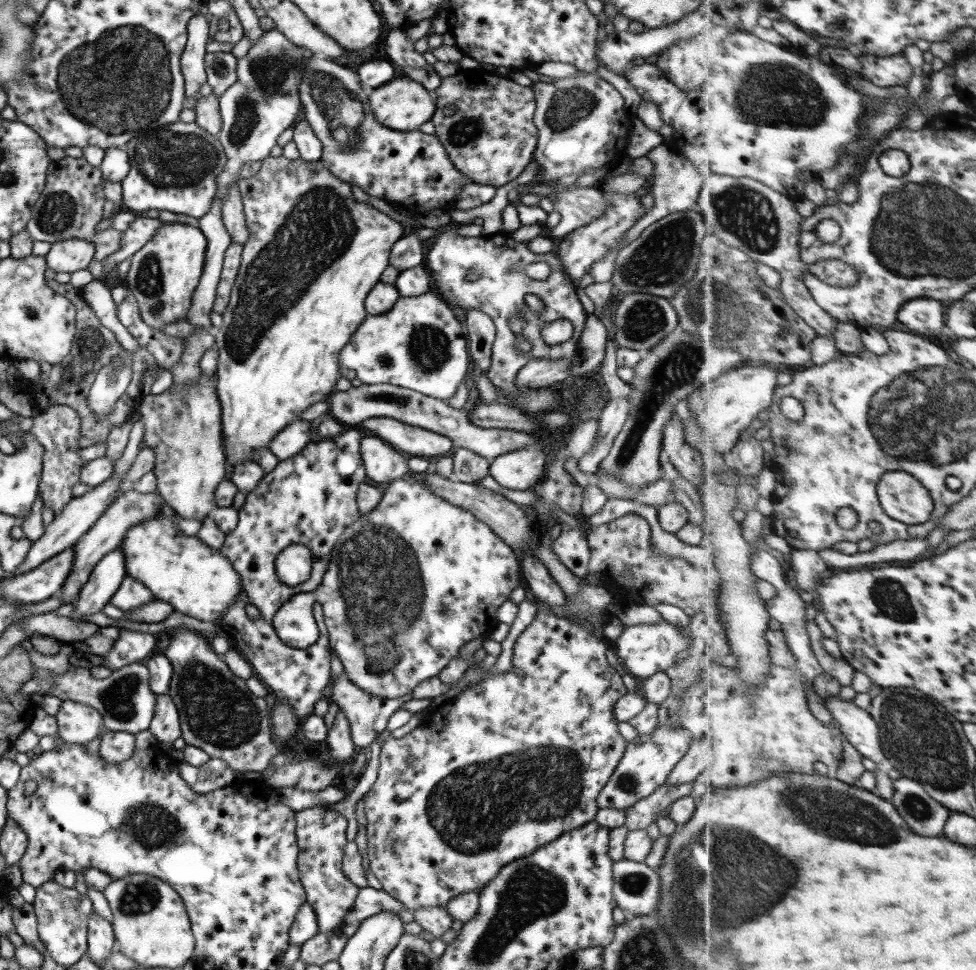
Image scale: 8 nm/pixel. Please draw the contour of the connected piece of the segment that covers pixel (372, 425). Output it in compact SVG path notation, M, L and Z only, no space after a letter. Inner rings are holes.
M366 417L358 424L365 426L368 432L390 443L408 457L421 456L433 460L450 455L454 447L453 440L443 434L412 426L390 417Z

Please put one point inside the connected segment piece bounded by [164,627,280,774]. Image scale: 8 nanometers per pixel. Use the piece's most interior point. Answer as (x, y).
(218, 714)

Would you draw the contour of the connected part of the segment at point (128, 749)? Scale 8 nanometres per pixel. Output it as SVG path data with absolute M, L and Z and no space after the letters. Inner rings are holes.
M104 730L101 738L99 754L104 763L122 763L134 755L134 734Z

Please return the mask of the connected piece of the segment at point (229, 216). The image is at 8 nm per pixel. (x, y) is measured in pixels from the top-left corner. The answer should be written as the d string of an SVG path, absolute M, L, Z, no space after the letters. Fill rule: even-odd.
M237 182L228 189L228 194L223 198L221 213L226 230L231 236L231 242L238 242L243 245L248 240L249 232Z

